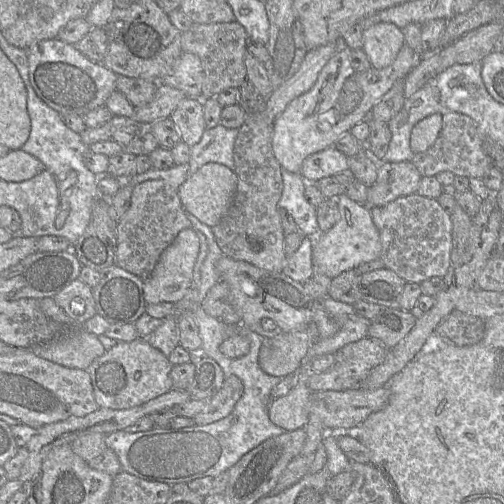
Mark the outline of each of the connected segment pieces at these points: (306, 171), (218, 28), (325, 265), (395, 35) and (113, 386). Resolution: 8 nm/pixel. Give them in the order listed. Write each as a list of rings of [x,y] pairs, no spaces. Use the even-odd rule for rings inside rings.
[[[333,146],[309,155],[302,163],[301,175],[307,182],[349,171],[348,157]]]
[[[237,21],[214,24],[194,24],[189,30],[181,33],[181,49],[183,53],[192,53],[199,57],[204,71],[202,83],[202,98],[216,97],[228,88],[240,88],[247,81],[247,71],[244,63],[247,54],[246,44],[249,37]]]
[[[346,193],[335,199],[339,209],[339,219],[331,229],[314,238],[312,250],[313,274],[324,274],[330,279],[346,270],[357,269],[362,263],[379,259],[381,253],[380,235],[370,209],[351,200]]]
[[[380,22],[363,30],[362,50],[375,69],[391,65],[404,45],[402,29],[393,23]]]
[[[138,337],[131,342],[118,342],[106,349],[105,353],[96,358],[86,370],[91,379],[93,395],[98,407],[121,410],[141,405],[171,390],[173,388],[170,377],[171,367],[165,355],[152,347],[146,338]]]

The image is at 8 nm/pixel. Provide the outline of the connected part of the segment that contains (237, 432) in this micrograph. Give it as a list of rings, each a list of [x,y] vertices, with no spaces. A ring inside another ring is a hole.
[[[186,210],[185,215],[191,222],[192,228],[206,237],[208,245],[208,253],[201,267],[200,282],[197,288],[199,307],[193,311],[202,340],[200,355],[212,358],[223,370],[225,378],[230,375],[237,376],[243,383],[243,393],[228,416],[210,424],[179,429],[153,427],[150,430],[136,433],[120,430],[105,435],[105,443],[117,455],[122,471],[144,480],[162,482],[170,486],[189,483],[207,476],[214,478],[234,466],[244,454],[266,439],[285,431],[274,425],[268,417],[268,405],[272,399],[271,391],[282,377],[266,374],[258,364],[259,349],[265,338],[241,324],[228,326],[200,308],[208,290],[219,281],[217,263],[224,254],[215,241],[211,227],[200,222]],[[234,333],[246,336],[249,339],[250,348],[244,356],[231,359],[226,357],[219,347],[229,335]]]

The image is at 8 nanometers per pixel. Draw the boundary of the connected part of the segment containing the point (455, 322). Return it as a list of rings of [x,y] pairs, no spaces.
[[[455,309],[434,330],[438,340],[458,347],[475,345],[484,335],[485,320]]]

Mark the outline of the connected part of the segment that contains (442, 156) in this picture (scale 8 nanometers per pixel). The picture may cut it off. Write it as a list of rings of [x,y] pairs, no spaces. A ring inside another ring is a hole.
[[[448,112],[442,114],[441,130],[434,144],[425,152],[414,154],[411,162],[422,177],[451,172],[455,176],[481,179],[492,168],[482,148],[484,139],[485,135],[471,117],[458,112]]]

